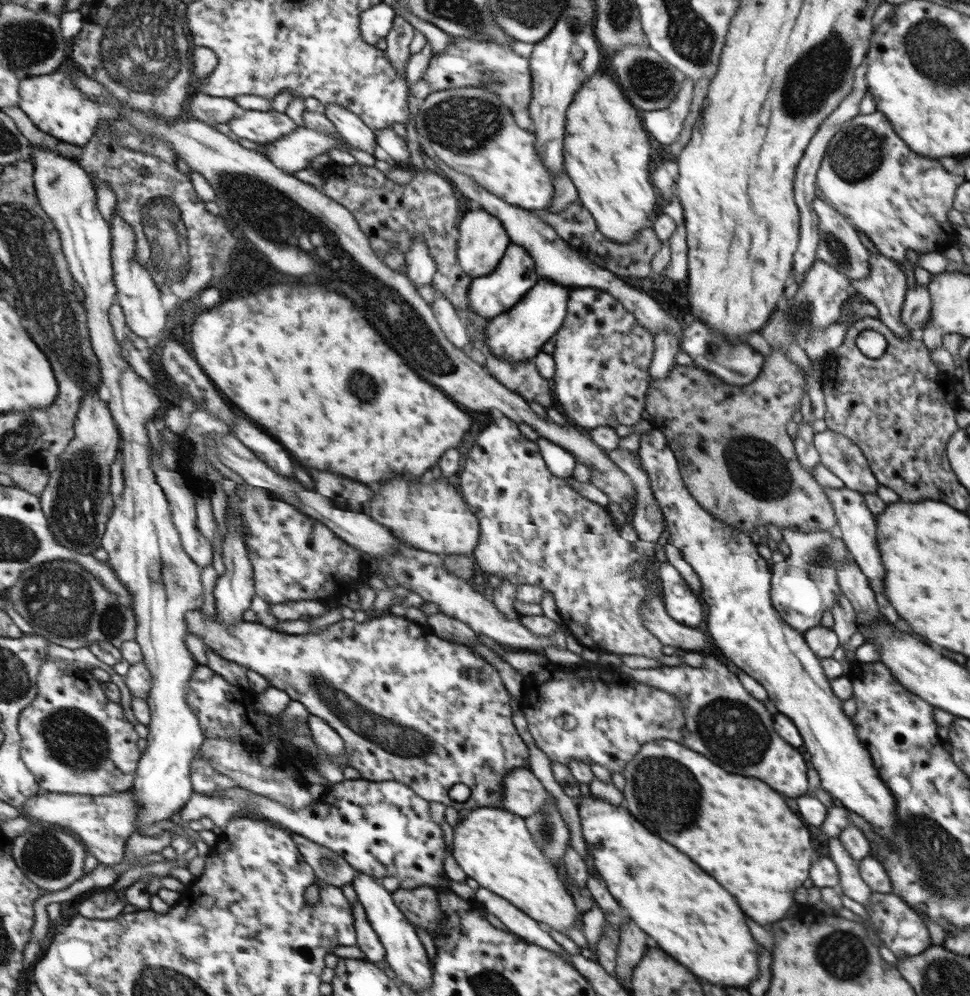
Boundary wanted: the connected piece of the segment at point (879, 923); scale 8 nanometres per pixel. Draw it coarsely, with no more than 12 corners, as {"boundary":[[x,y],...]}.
{"boundary":[[874,892],[867,912],[897,958],[927,951],[924,920],[903,897]]}

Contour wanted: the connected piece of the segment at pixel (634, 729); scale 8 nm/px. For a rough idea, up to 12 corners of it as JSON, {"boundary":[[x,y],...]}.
{"boundary":[[609,666],[523,677],[551,761],[624,772],[683,703]]}

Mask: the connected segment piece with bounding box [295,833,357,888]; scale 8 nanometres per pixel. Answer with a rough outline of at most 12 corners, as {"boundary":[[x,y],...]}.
{"boundary":[[297,833],[295,840],[322,882],[342,888],[357,871],[344,856]]}

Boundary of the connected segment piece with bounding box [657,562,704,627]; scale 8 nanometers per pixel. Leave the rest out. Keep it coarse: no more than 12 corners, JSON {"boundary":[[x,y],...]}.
{"boundary":[[662,563],[657,580],[666,613],[686,626],[704,620],[700,599],[678,570]]}

